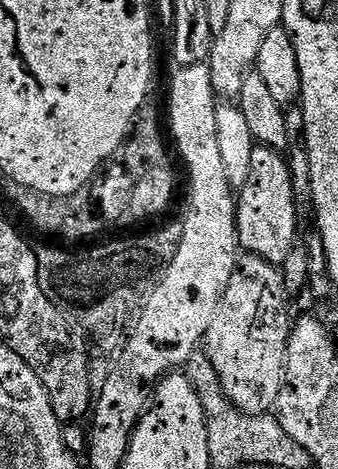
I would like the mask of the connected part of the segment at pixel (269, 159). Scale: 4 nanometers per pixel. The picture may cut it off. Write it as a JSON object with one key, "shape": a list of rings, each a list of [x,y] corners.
{"shape":[[[256,147],[251,152],[251,163],[246,170],[243,190],[237,193],[237,212],[235,232],[240,246],[243,245],[252,258],[270,261],[272,265],[282,266],[283,261],[296,248],[295,225],[297,225],[294,189],[288,162],[278,157],[271,147]]]}

